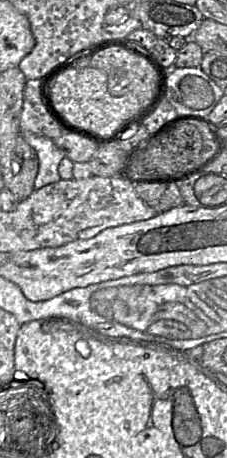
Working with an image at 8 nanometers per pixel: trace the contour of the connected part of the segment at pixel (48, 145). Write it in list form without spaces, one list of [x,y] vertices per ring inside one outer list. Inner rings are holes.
[[[32,134],[31,140],[39,159],[38,174],[34,182],[36,190],[61,179],[58,166],[65,155],[57,148],[52,139]]]

